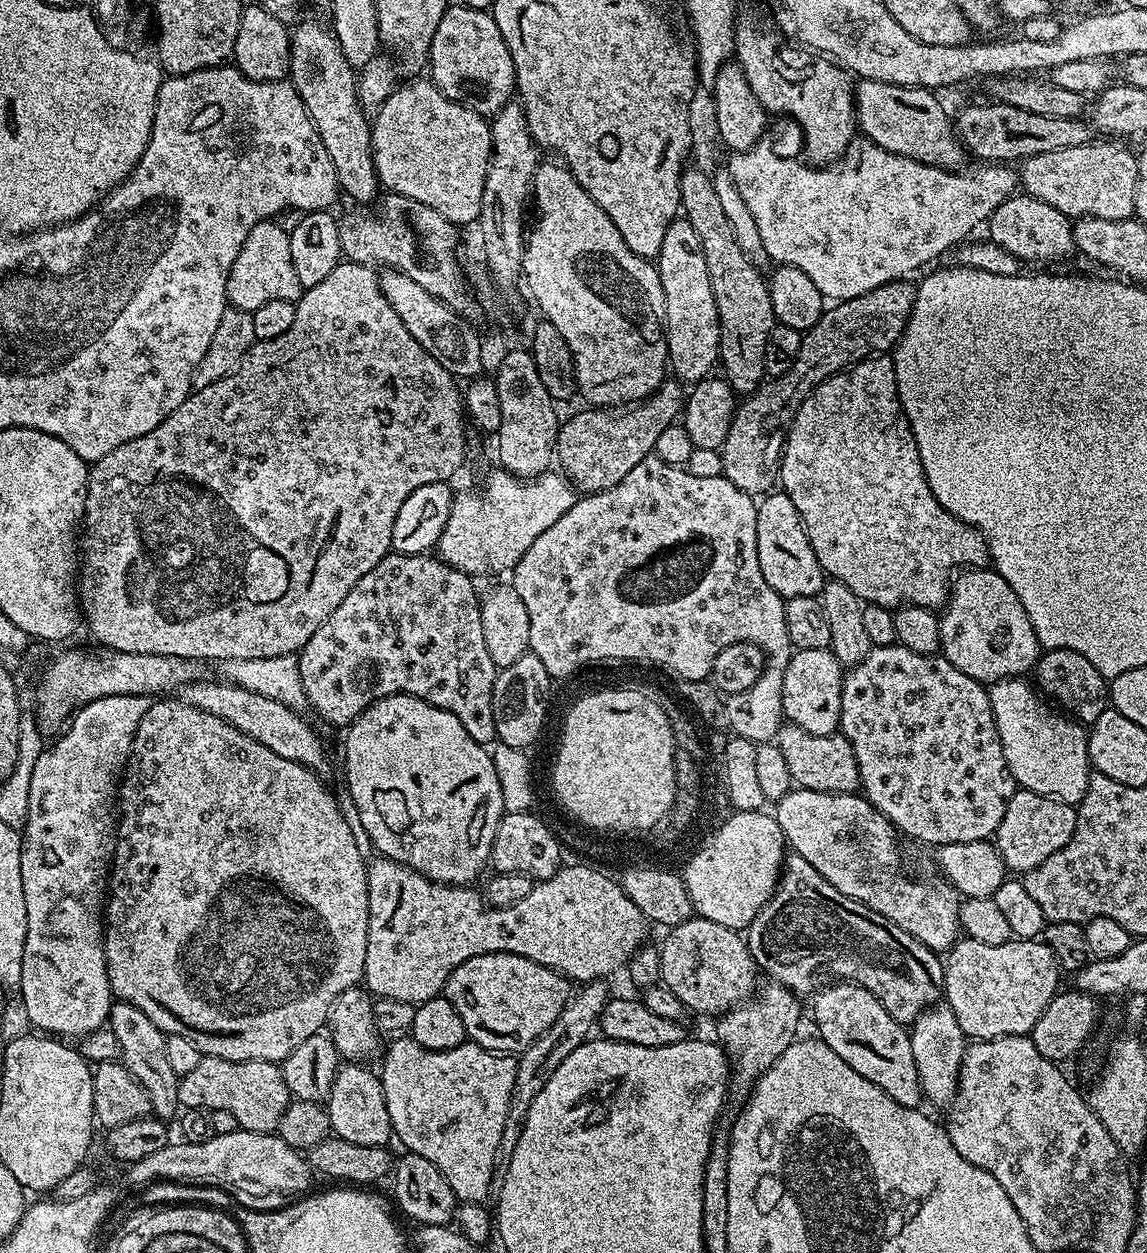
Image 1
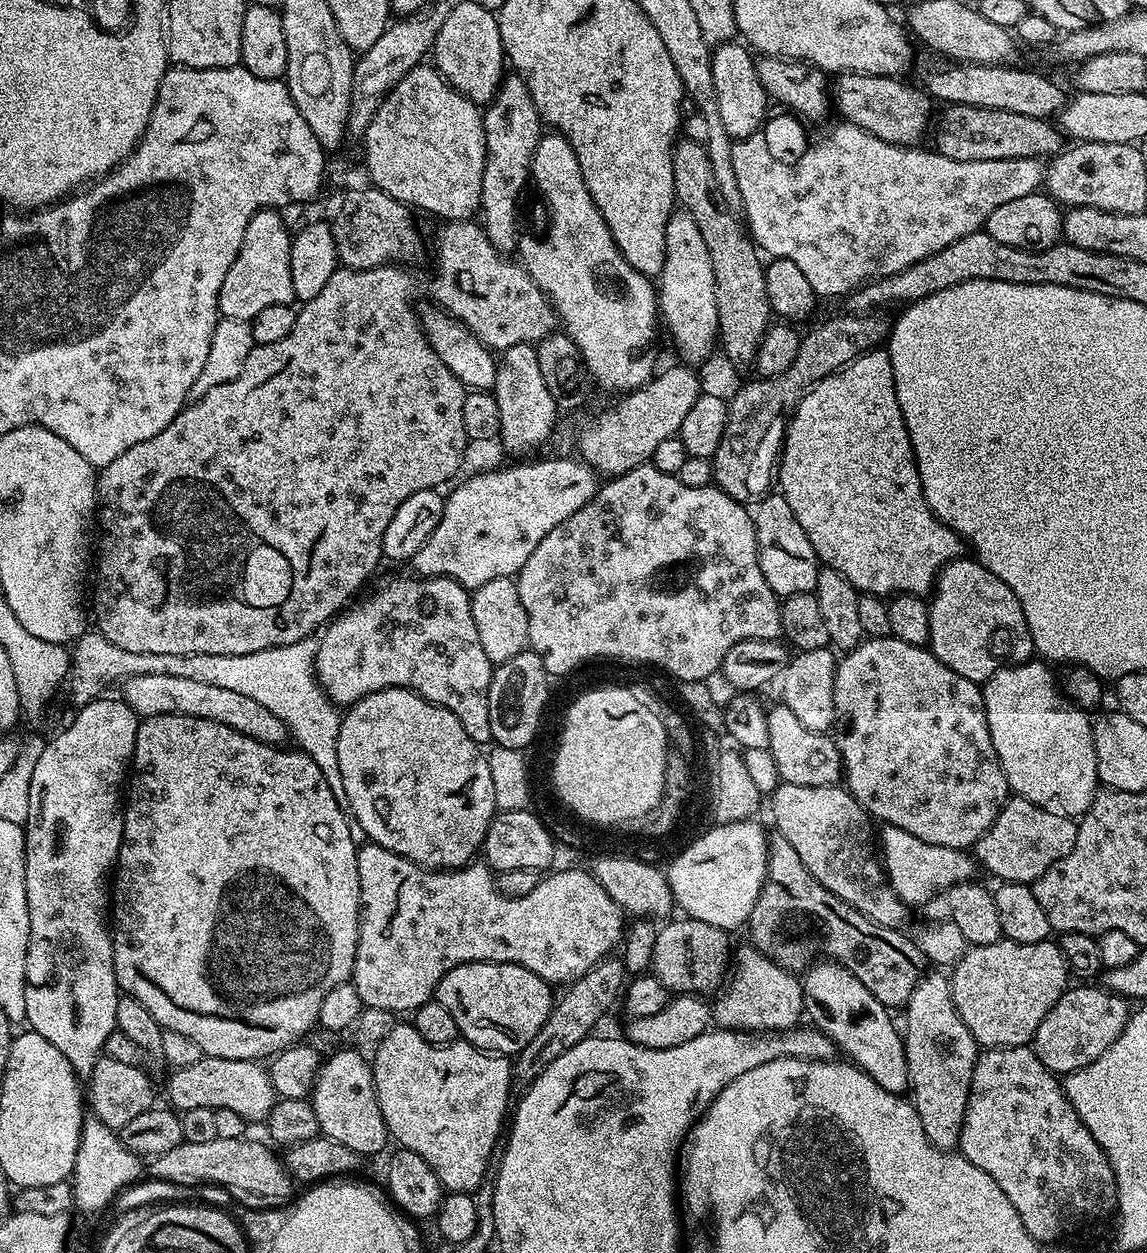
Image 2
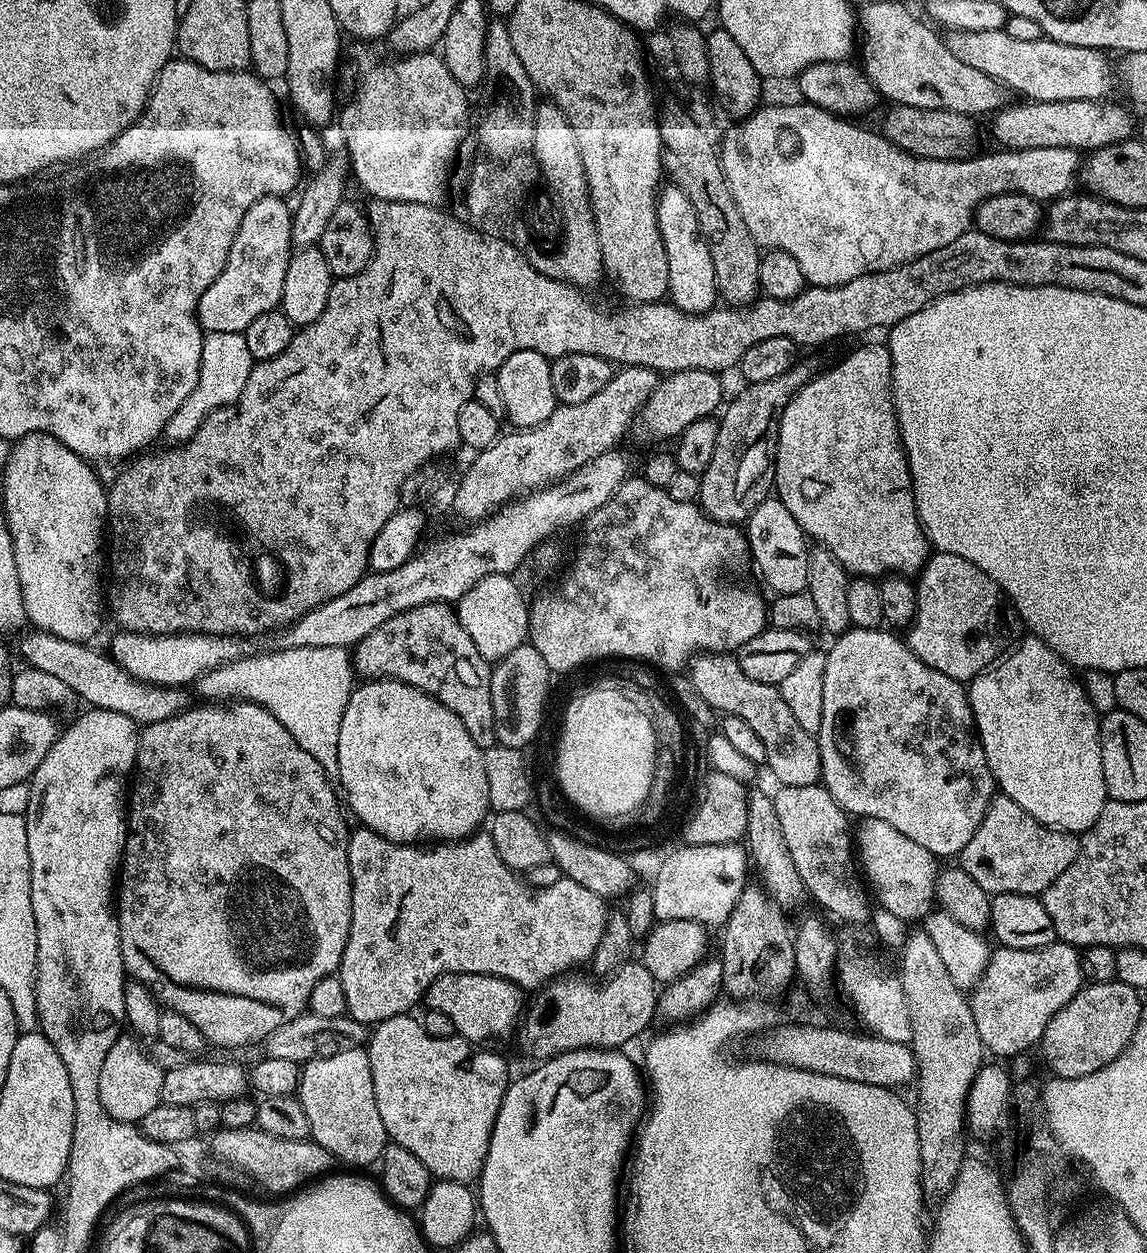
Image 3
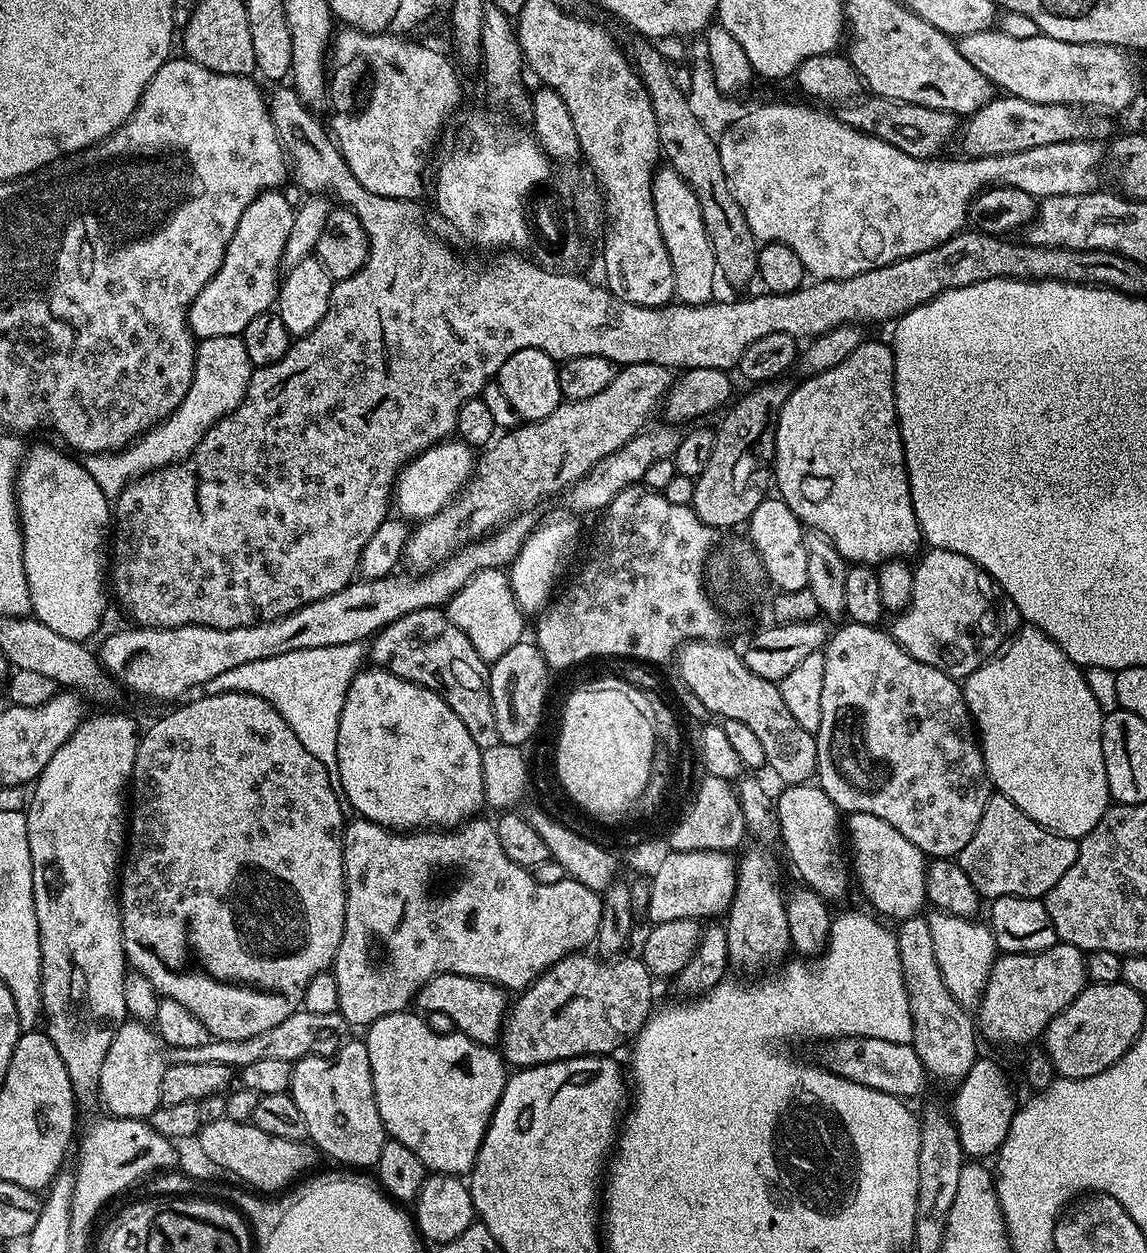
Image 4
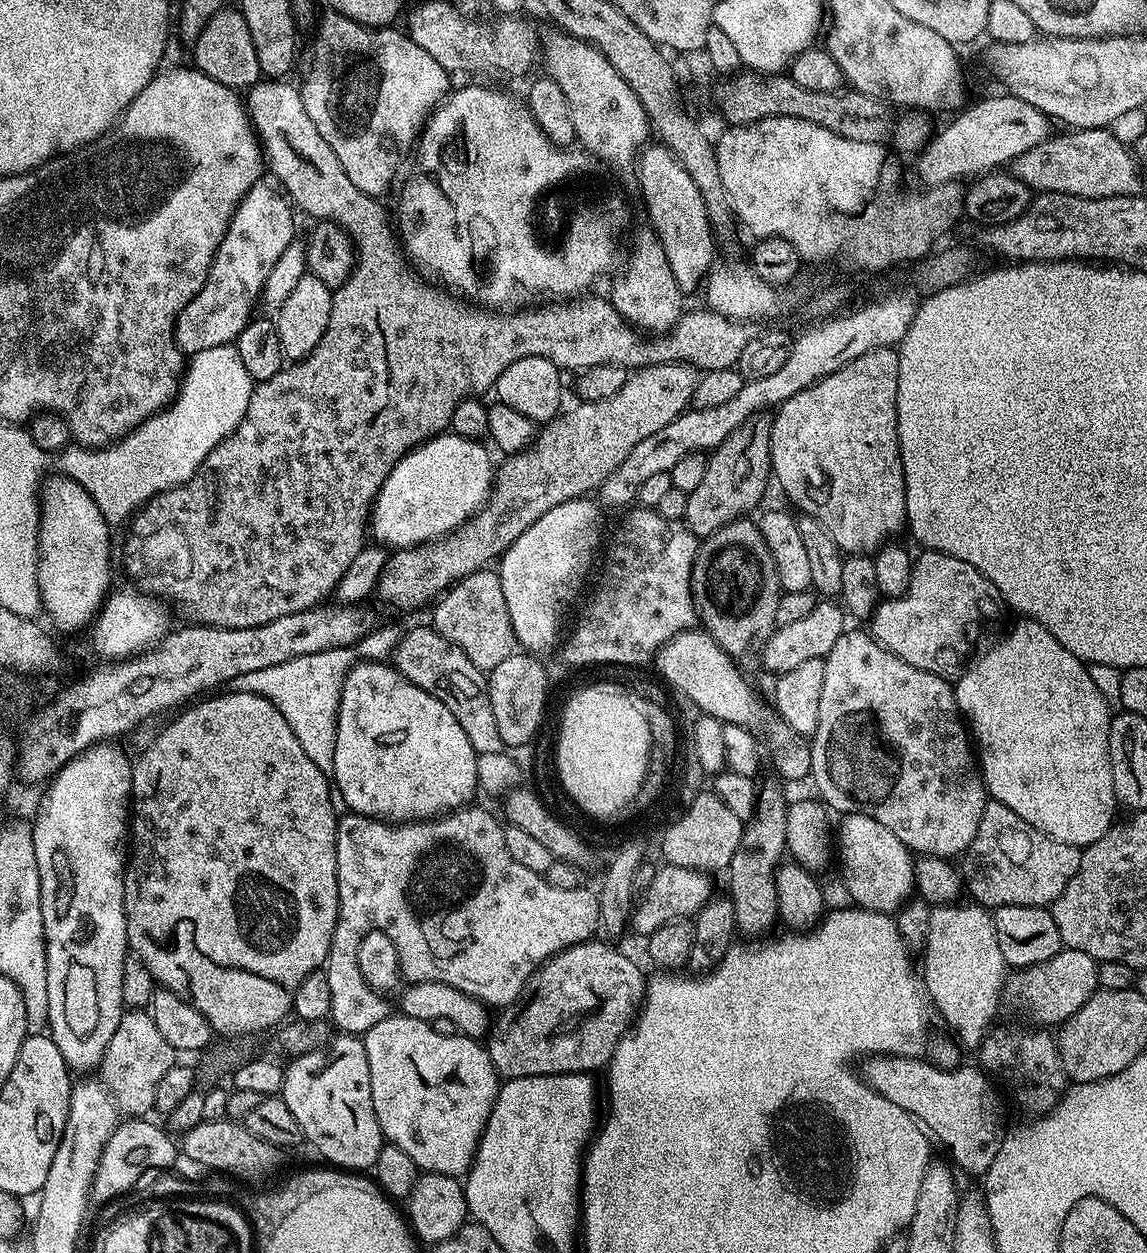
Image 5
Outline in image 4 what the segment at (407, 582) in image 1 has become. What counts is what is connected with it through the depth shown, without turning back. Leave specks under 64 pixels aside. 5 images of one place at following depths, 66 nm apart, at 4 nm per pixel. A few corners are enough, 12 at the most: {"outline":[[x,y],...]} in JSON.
{"outline":[[440,608],[371,637],[377,669],[434,690],[501,744],[489,665]]}

